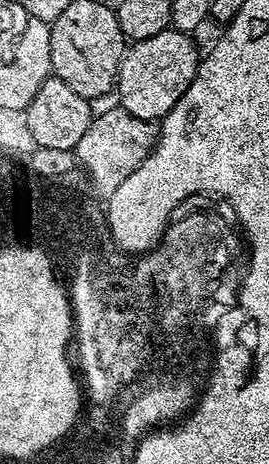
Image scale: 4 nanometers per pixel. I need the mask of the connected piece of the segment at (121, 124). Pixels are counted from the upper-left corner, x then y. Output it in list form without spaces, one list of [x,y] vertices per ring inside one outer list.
[[[114,105],[114,108],[108,109],[98,114],[91,120],[88,132],[84,133],[75,147],[75,157],[77,162],[83,167],[87,178],[95,192],[102,197],[108,197],[120,187],[121,182],[134,173],[147,157],[154,146],[157,146],[158,135],[161,126],[155,120],[132,117],[120,105]]]

